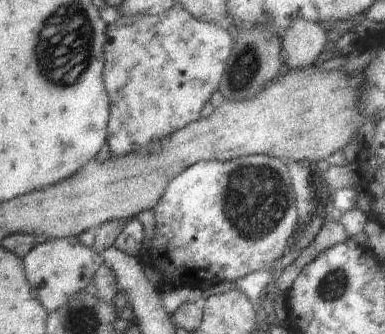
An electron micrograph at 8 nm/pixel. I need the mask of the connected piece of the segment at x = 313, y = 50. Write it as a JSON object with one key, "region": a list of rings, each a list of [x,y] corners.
{"region":[[[296,18],[280,39],[280,58],[288,69],[315,65],[329,40],[325,25],[303,18]]]}

